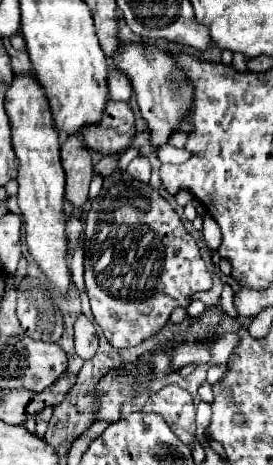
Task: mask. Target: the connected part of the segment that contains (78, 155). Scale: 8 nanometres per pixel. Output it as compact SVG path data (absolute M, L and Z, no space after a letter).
M69 136L61 146L61 164L65 170L65 200L79 208L87 202L89 182L93 178L91 152L83 148L79 136Z

